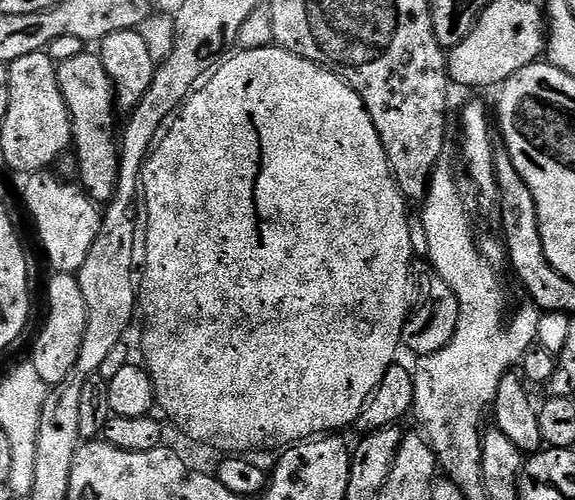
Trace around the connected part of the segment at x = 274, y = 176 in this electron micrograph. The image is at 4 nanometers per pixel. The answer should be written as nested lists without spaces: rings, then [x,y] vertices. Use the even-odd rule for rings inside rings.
[[[271,46],[271,47],[267,47],[267,48],[262,48],[262,49],[248,49],[248,50],[246,50],[246,51],[243,51],[243,50],[238,50],[238,51],[235,51],[235,52],[234,52],[234,53],[233,53],[233,55],[231,55],[231,56],[230,56],[230,57],[229,57],[229,58],[227,58],[227,59],[225,59],[225,60],[223,60],[223,62],[222,62],[222,64],[221,64],[221,66],[220,66],[220,67],[219,67],[219,68],[218,68],[218,69],[216,69],[216,70],[215,70],[215,72],[214,72],[214,74],[213,74],[213,76],[211,76],[211,77],[209,77],[209,79],[207,79],[207,80],[206,80],[206,81],[205,81],[205,83],[203,83],[203,84],[202,84],[202,85],[201,85],[201,87],[199,87],[199,88],[198,88],[198,89],[197,89],[197,90],[195,90],[195,91],[194,91],[194,93],[193,93],[193,94],[192,94],[192,95],[190,95],[190,99],[189,99],[189,100],[187,100],[187,101],[185,101],[185,103],[183,103],[183,105],[182,105],[182,107],[181,107],[181,109],[180,109],[180,111],[179,111],[179,112],[178,112],[178,113],[177,113],[177,115],[175,115],[175,116],[174,116],[174,117],[173,117],[173,120],[172,120],[172,123],[171,123],[171,124],[170,124],[170,125],[169,125],[169,127],[167,127],[167,128],[166,128],[166,129],[165,129],[165,132],[164,132],[164,135],[163,135],[163,136],[162,136],[162,137],[161,137],[161,139],[159,139],[159,140],[158,140],[158,141],[157,141],[157,144],[156,144],[156,147],[155,147],[155,149],[154,149],[154,151],[153,151],[153,152],[151,152],[151,154],[150,154],[150,157],[149,157],[149,158],[147,158],[147,159],[146,159],[146,169],[145,169],[145,170],[144,170],[144,174],[143,174],[143,175],[142,175],[142,194],[143,194],[143,197],[144,197],[144,207],[145,207],[145,210],[146,210],[146,242],[145,242],[145,245],[144,245],[144,271],[143,271],[143,272],[142,272],[142,273],[141,273],[141,276],[140,276],[140,296],[141,296],[141,300],[140,300],[140,312],[141,312],[141,315],[142,315],[142,312],[143,312],[143,314],[144,314],[144,315],[146,315],[146,320],[145,320],[145,319],[144,319],[144,330],[143,330],[143,350],[144,350],[144,352],[145,352],[145,355],[146,355],[146,363],[145,363],[145,365],[144,365],[144,367],[145,367],[145,369],[146,369],[146,371],[147,371],[147,372],[149,372],[149,373],[150,373],[150,377],[151,377],[151,378],[152,378],[152,382],[153,382],[153,383],[154,383],[154,394],[155,394],[155,397],[156,397],[156,404],[157,404],[157,407],[158,407],[158,408],[159,408],[159,409],[161,409],[161,408],[163,408],[163,410],[164,410],[164,411],[166,411],[166,416],[167,416],[167,417],[166,417],[166,416],[165,416],[165,419],[166,419],[166,420],[167,420],[167,421],[169,421],[169,423],[172,423],[172,424],[174,424],[174,425],[175,425],[175,426],[176,426],[176,427],[178,427],[178,428],[179,428],[179,430],[181,430],[181,431],[183,431],[183,432],[184,432],[184,434],[186,434],[186,435],[187,435],[187,436],[188,436],[188,438],[192,438],[192,439],[194,439],[194,440],[195,440],[195,441],[196,441],[196,442],[197,442],[197,443],[206,443],[206,444],[207,444],[207,445],[208,445],[208,446],[212,446],[212,447],[215,447],[215,448],[216,448],[216,450],[217,450],[217,451],[218,451],[218,452],[220,452],[220,453],[223,453],[223,454],[246,454],[246,453],[249,453],[249,452],[250,452],[250,451],[251,451],[251,450],[265,450],[265,449],[277,449],[277,450],[285,450],[285,449],[287,449],[287,448],[289,448],[289,447],[291,447],[291,446],[293,446],[293,445],[295,445],[295,444],[301,444],[301,443],[303,443],[303,442],[305,442],[305,441],[307,441],[307,440],[309,440],[309,439],[311,439],[311,438],[318,438],[318,437],[321,437],[321,436],[322,436],[322,435],[323,435],[323,434],[334,434],[334,433],[337,433],[337,432],[334,432],[334,431],[336,431],[336,430],[337,430],[337,428],[346,428],[346,427],[348,427],[348,426],[349,426],[349,424],[351,424],[351,425],[353,425],[353,424],[354,424],[354,423],[355,423],[355,421],[357,421],[357,419],[358,419],[358,417],[359,417],[359,416],[361,416],[361,415],[362,415],[362,412],[363,412],[363,411],[364,411],[364,409],[365,409],[365,408],[366,408],[366,405],[367,405],[367,404],[369,404],[369,402],[370,402],[370,398],[371,398],[371,396],[373,396],[373,394],[374,394],[374,392],[375,392],[375,390],[376,390],[376,389],[377,389],[377,388],[378,388],[378,387],[379,387],[379,386],[380,386],[380,382],[381,382],[381,381],[382,381],[382,379],[383,379],[383,378],[384,378],[384,374],[388,374],[388,370],[389,370],[389,369],[390,369],[390,368],[391,368],[391,367],[392,367],[392,366],[393,366],[393,364],[395,364],[395,363],[396,363],[396,361],[397,361],[397,360],[398,360],[398,359],[399,359],[399,357],[398,357],[398,352],[399,352],[399,353],[400,353],[400,349],[401,349],[401,348],[402,348],[402,331],[403,331],[403,330],[404,330],[404,322],[405,322],[405,321],[406,321],[406,317],[407,317],[407,315],[408,315],[408,313],[409,313],[409,311],[410,311],[410,309],[411,309],[411,307],[412,307],[412,272],[411,272],[411,276],[410,276],[410,267],[412,267],[412,266],[413,266],[413,264],[414,264],[414,248],[416,248],[416,242],[415,242],[415,241],[414,241],[414,240],[413,240],[413,239],[412,239],[412,237],[411,237],[411,235],[410,235],[410,233],[409,233],[409,224],[410,224],[410,222],[411,222],[411,219],[412,219],[412,216],[411,216],[411,213],[410,213],[410,214],[408,214],[408,213],[406,213],[406,207],[408,207],[408,201],[407,201],[407,199],[406,199],[406,197],[405,197],[405,196],[403,196],[403,195],[402,195],[402,191],[401,191],[401,190],[400,190],[400,189],[398,189],[398,184],[397,184],[397,182],[396,182],[396,181],[394,181],[394,172],[393,172],[393,170],[392,170],[392,169],[390,169],[390,163],[389,163],[389,162],[388,162],[388,158],[387,158],[387,157],[386,157],[386,151],[385,151],[385,150],[384,150],[384,146],[383,146],[383,145],[382,145],[382,143],[381,143],[381,142],[380,142],[380,134],[376,134],[376,126],[372,126],[372,118],[371,118],[371,117],[370,117],[370,115],[369,115],[369,114],[368,114],[368,110],[367,110],[367,109],[366,109],[366,107],[365,107],[365,106],[364,106],[364,102],[363,102],[363,101],[362,101],[362,99],[361,99],[361,98],[360,98],[360,94],[356,94],[356,90],[352,90],[352,89],[351,89],[351,88],[350,88],[350,87],[349,87],[349,86],[347,86],[347,85],[346,85],[346,84],[345,84],[345,83],[344,83],[344,81],[342,81],[342,80],[341,80],[341,79],[340,79],[340,78],[339,78],[339,76],[338,76],[338,75],[336,75],[336,74],[335,74],[335,72],[329,72],[329,71],[328,71],[328,69],[326,69],[326,68],[321,68],[321,66],[320,66],[320,65],[318,65],[318,64],[314,64],[314,63],[312,63],[312,62],[311,62],[311,60],[305,60],[305,59],[304,59],[304,58],[300,58],[300,57],[299,57],[299,56],[297,56],[297,55],[296,55],[296,54],[292,54],[292,53],[291,53],[291,52],[286,52],[286,51],[284,51],[284,49],[282,49],[282,48],[279,48],[279,47],[277,47],[277,46]]]

